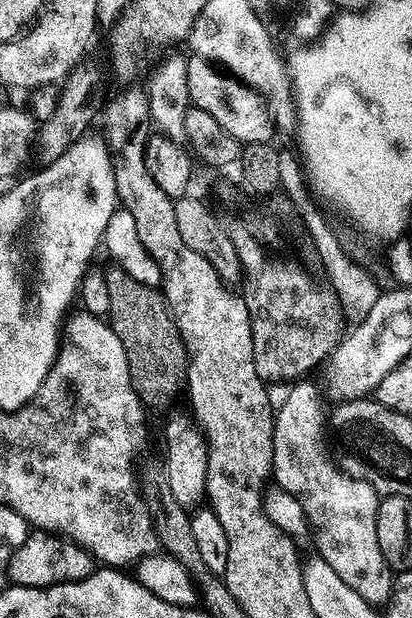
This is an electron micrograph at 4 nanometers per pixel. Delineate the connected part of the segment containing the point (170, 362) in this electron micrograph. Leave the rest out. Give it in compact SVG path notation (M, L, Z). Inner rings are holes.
M120 267L111 269L105 271L110 295L107 317L118 340L122 340L132 387L145 407L164 410L179 394L185 393L188 384L188 353L184 341L172 319L163 291L139 284Z

